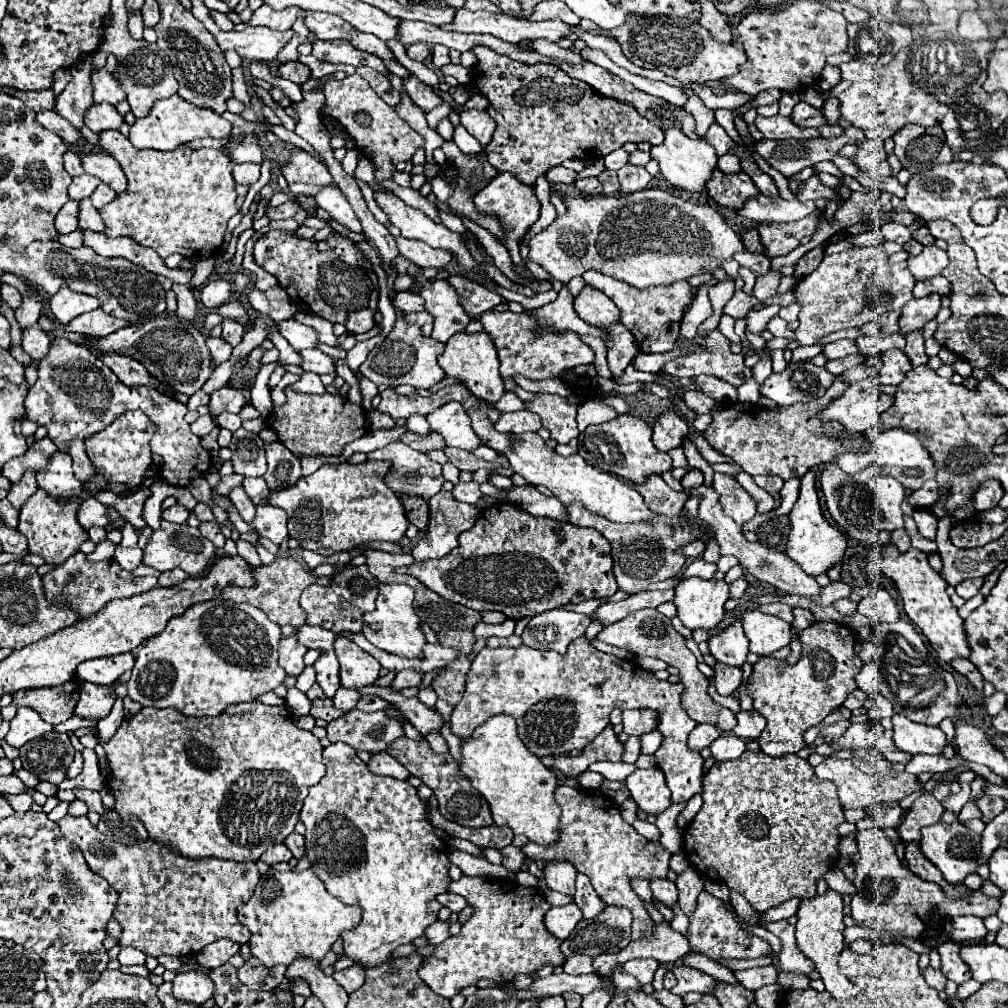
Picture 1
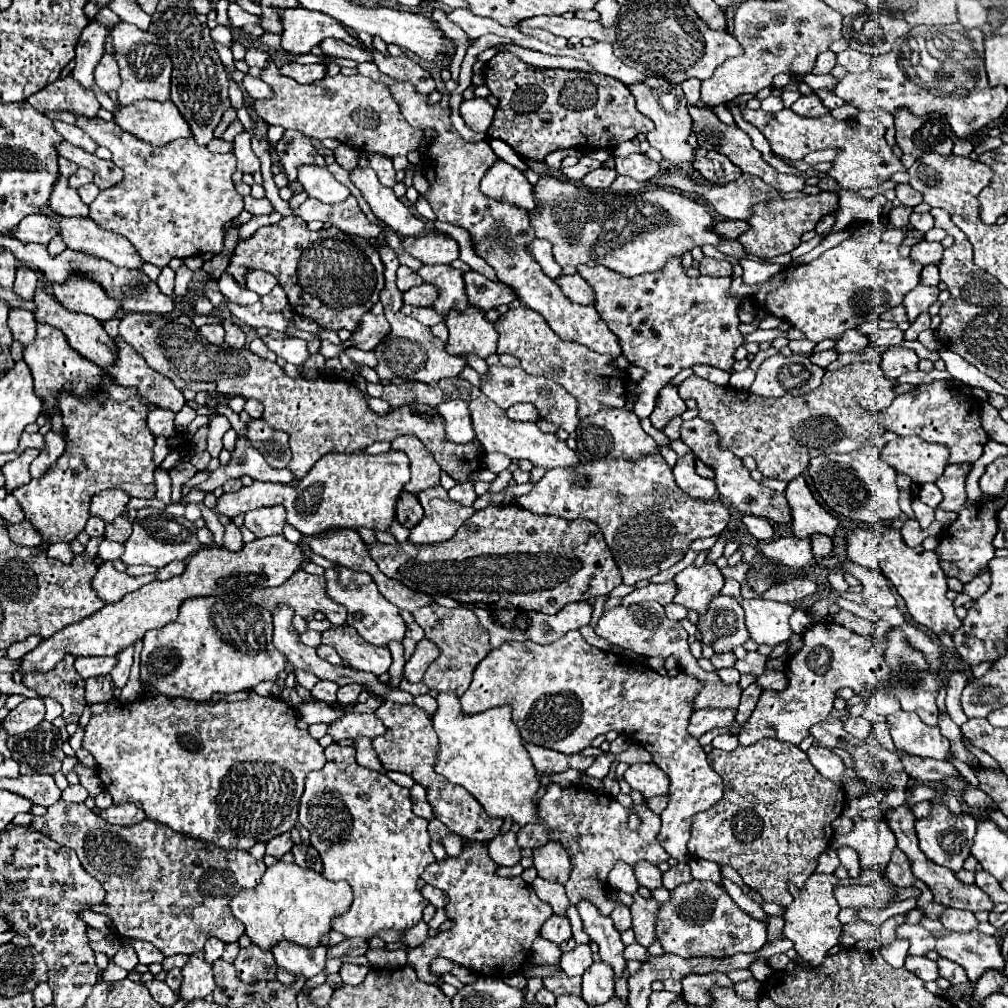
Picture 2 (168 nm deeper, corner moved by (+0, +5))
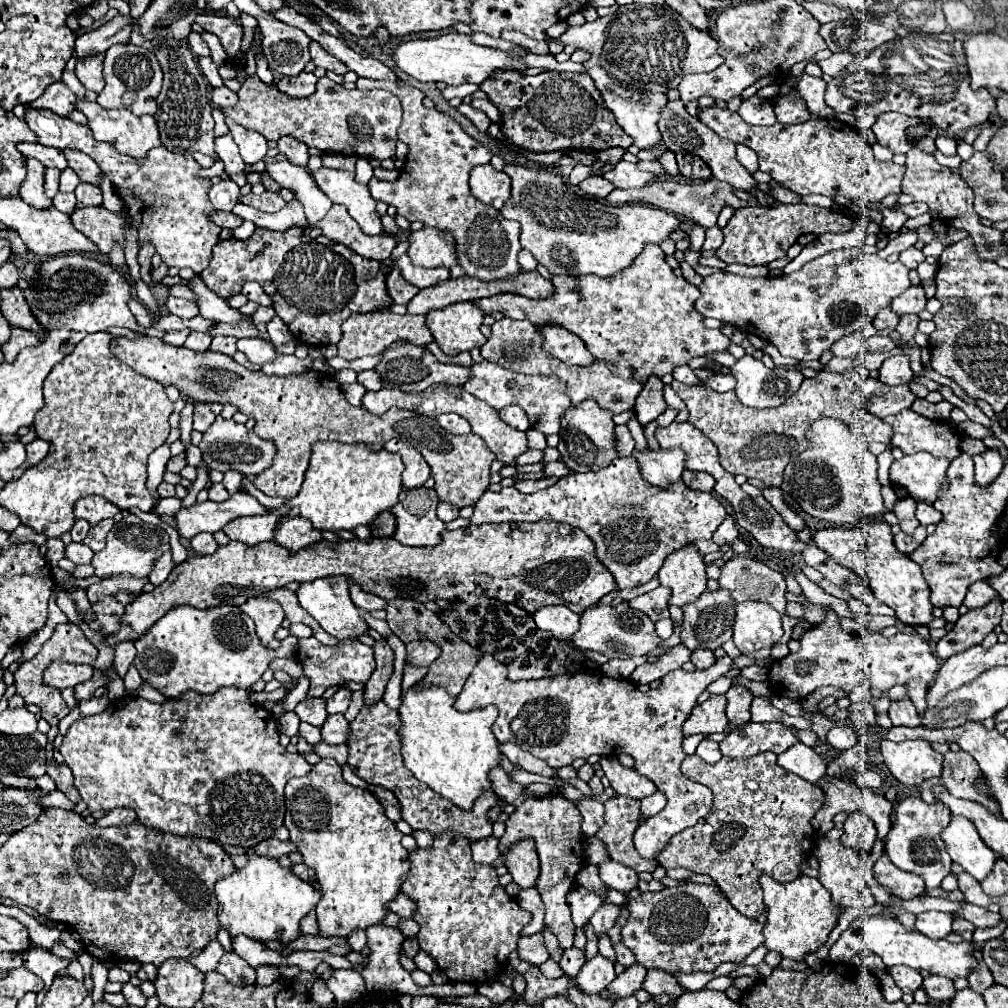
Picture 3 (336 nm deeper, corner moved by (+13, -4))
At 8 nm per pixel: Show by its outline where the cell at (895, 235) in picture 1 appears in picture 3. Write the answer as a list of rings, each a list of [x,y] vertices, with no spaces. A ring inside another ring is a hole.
[[[888,208],[882,212],[882,216],[884,216],[882,226],[884,226],[886,230],[890,230],[890,232],[900,232],[900,230],[904,228],[904,222],[908,220],[906,214],[902,214],[902,212],[892,212],[892,210],[888,210]]]

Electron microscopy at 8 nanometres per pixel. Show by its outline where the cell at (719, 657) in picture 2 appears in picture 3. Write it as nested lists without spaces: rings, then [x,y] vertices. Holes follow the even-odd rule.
[[[696,650],[696,652],[692,652],[692,658],[690,660],[692,660],[692,664],[698,670],[706,670],[706,668],[710,668],[716,662],[712,650]]]

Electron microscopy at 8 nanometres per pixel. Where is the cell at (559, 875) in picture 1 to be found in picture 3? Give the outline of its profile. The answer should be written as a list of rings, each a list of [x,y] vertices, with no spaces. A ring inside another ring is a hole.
[[[530,838],[516,842],[506,854],[506,868],[512,874],[512,880],[520,888],[534,888],[536,878],[540,874],[540,860],[536,846]]]

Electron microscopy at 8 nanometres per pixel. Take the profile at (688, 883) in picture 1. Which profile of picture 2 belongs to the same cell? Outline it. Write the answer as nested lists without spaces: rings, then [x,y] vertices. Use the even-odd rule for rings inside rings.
[[[677,863],[675,867],[671,867],[667,873],[663,873],[663,887],[667,889],[675,889],[681,883],[689,883],[693,877],[689,873],[689,865],[687,863]]]

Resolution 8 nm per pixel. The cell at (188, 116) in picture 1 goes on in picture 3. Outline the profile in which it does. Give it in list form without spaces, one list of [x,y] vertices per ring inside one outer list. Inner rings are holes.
[[[88,100],[76,102],[76,108],[78,108],[80,112],[84,112],[86,118],[90,120],[88,126],[90,126],[94,138],[100,140],[100,142],[112,144],[112,146],[114,146],[118,152],[122,152],[122,154],[128,154],[128,156],[132,156],[132,158],[144,158],[150,148],[162,146],[160,134],[158,134],[158,126],[156,126],[156,118],[154,118],[154,116],[136,116],[136,114],[128,112],[126,108],[122,108],[122,110],[104,110],[100,104],[88,102]]]

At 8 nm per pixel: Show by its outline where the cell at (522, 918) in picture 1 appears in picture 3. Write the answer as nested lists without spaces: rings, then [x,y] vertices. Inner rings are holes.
[[[452,832],[436,836],[434,846],[430,850],[418,848],[416,852],[412,852],[410,864],[412,864],[410,874],[404,880],[404,886],[400,888],[400,892],[414,898],[418,904],[414,920],[420,924],[420,932],[418,932],[420,948],[436,960],[438,968],[452,982],[468,982],[468,984],[492,982],[502,970],[502,966],[506,964],[508,954],[516,950],[520,930],[532,920],[532,914],[520,908],[516,898],[506,894],[492,866],[480,866],[472,860],[470,842]]]

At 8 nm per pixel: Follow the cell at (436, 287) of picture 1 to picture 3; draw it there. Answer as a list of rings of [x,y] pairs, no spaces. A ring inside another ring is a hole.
[[[408,254],[400,256],[396,266],[400,268],[404,280],[414,284],[414,286],[434,286],[434,284],[440,284],[440,282],[450,278],[450,270],[448,268],[418,268],[418,266],[414,266],[410,262]]]

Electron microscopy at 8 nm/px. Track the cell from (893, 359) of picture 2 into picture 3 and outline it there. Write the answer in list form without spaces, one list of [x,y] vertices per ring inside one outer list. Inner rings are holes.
[[[900,354],[900,356],[890,356],[882,362],[880,366],[880,376],[878,380],[884,382],[886,386],[896,386],[896,384],[910,384],[910,380],[914,378],[914,372],[910,370],[908,364],[908,356]]]

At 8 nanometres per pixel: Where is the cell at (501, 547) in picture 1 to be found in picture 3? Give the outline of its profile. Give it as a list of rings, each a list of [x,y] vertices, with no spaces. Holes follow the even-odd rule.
[[[502,522],[502,524],[470,524],[466,528],[458,530],[444,530],[442,542],[434,548],[410,548],[394,538],[372,538],[368,542],[364,540],[340,540],[340,542],[328,542],[320,540],[318,544],[300,550],[296,556],[290,556],[286,548],[282,548],[276,542],[260,542],[256,546],[246,546],[242,542],[230,542],[226,546],[220,546],[210,556],[194,556],[184,560],[182,564],[176,564],[172,574],[166,578],[164,584],[154,588],[152,592],[142,592],[134,602],[126,606],[124,618],[120,620],[120,630],[116,634],[106,634],[104,644],[116,646],[120,642],[138,640],[142,638],[148,628],[152,628],[170,608],[180,604],[190,604],[196,608],[212,608],[212,606],[242,606],[248,598],[256,598],[264,592],[270,592],[274,588],[282,588],[288,582],[312,582],[316,578],[332,576],[332,574],[344,574],[354,578],[366,592],[376,594],[384,600],[392,598],[416,598],[418,602],[464,602],[470,598],[488,596],[494,600],[500,600],[504,604],[514,602],[522,610],[528,610],[528,614],[534,614],[536,610],[544,606],[560,604],[566,608],[572,608],[572,612],[582,614],[586,608],[594,606],[604,594],[612,592],[616,588],[612,574],[600,564],[600,560],[594,554],[592,540],[578,528],[562,522]]]

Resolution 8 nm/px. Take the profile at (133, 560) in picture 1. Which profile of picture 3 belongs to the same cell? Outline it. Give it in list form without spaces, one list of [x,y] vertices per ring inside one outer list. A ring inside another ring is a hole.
[[[70,544],[66,548],[66,558],[70,558],[74,564],[90,564],[94,558],[94,552],[88,550],[88,546],[84,544]]]

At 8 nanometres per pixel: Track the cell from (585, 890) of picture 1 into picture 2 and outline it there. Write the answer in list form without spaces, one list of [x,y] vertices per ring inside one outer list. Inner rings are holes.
[[[581,901],[581,905],[577,907],[581,919],[583,919],[583,929],[585,933],[591,937],[591,941],[595,941],[599,945],[599,955],[605,963],[609,963],[615,971],[615,977],[619,979],[625,967],[625,945],[619,937],[619,931],[613,927],[611,917],[603,917],[597,909],[593,909],[593,905],[589,901]]]

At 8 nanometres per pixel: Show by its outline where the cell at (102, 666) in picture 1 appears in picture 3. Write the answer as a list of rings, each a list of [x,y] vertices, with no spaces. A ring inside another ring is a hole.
[[[52,662],[44,670],[44,682],[50,686],[56,686],[60,690],[68,686],[76,686],[80,682],[90,680],[94,674],[94,668],[88,664],[66,664],[66,662]]]

